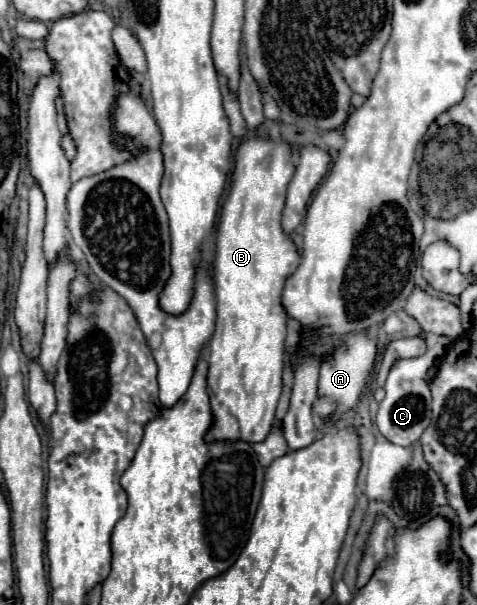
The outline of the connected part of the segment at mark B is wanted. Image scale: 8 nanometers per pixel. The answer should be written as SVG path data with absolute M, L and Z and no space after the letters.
M252 138L246 140L244 144L240 144L238 152L236 152L236 168L234 168L234 178L232 178L232 188L230 194L222 206L222 216L220 216L220 228L218 228L218 242L216 242L216 258L214 258L214 294L216 294L216 330L214 336L208 344L206 350L206 362L208 362L208 394L210 394L210 404L212 404L212 426L206 432L206 442L240 442L246 436L246 442L250 444L258 444L262 442L274 424L274 412L276 412L276 404L278 398L282 394L282 368L284 368L284 340L286 340L286 312L280 304L280 294L284 288L284 280L298 268L300 262L300 254L296 252L296 246L292 244L292 240L282 232L280 226L280 214L284 208L284 200L286 200L286 186L290 182L294 174L294 166L290 164L290 144L282 142L282 144L274 144L270 140L262 140L262 138Z

